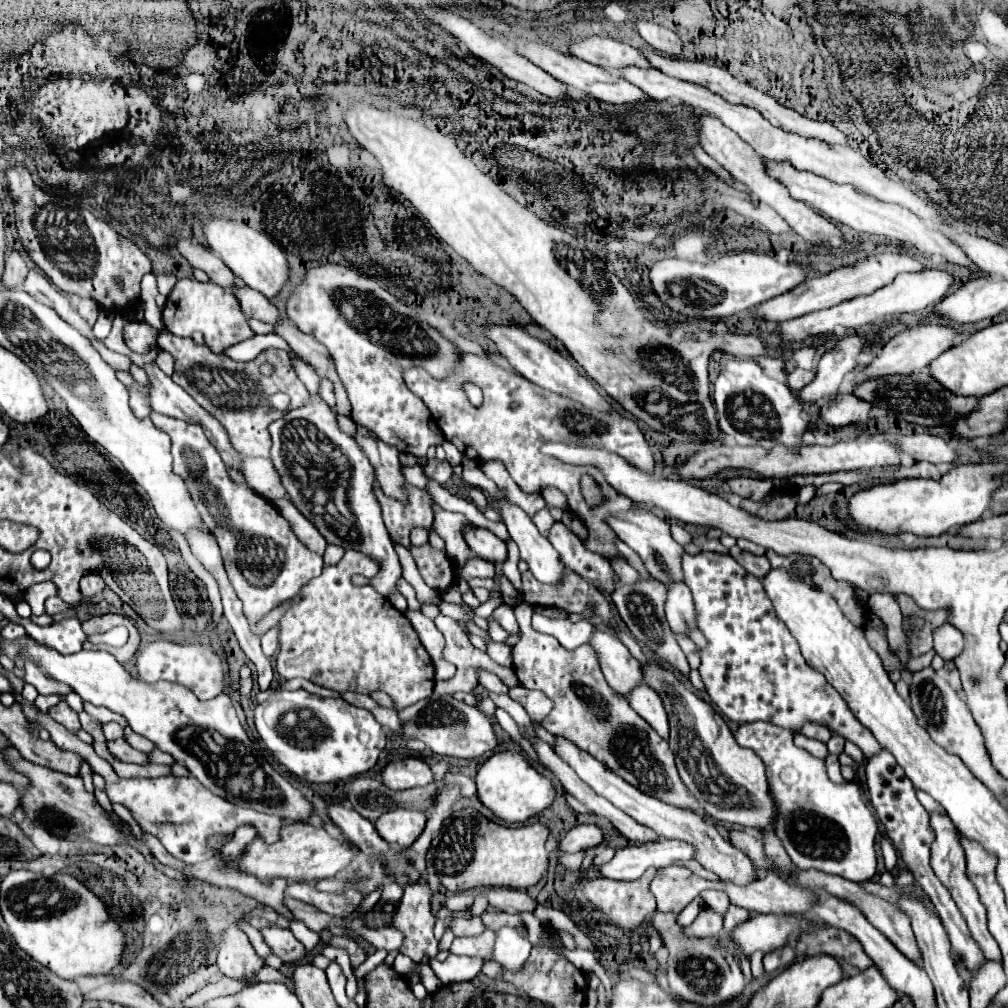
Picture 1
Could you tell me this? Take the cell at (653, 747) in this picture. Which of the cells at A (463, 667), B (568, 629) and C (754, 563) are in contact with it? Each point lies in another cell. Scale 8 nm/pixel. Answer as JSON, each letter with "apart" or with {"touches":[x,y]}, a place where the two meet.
{"A":{"touches":[516,676]},"B":{"touches":[546,633]},"C":"apart"}

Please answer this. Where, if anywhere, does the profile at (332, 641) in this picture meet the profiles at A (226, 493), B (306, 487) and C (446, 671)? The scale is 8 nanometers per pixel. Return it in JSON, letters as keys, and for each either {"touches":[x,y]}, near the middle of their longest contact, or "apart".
{"A":{"touches":[311,578]},"B":{"touches":[368,558]},"C":{"touches":[434,670]}}

